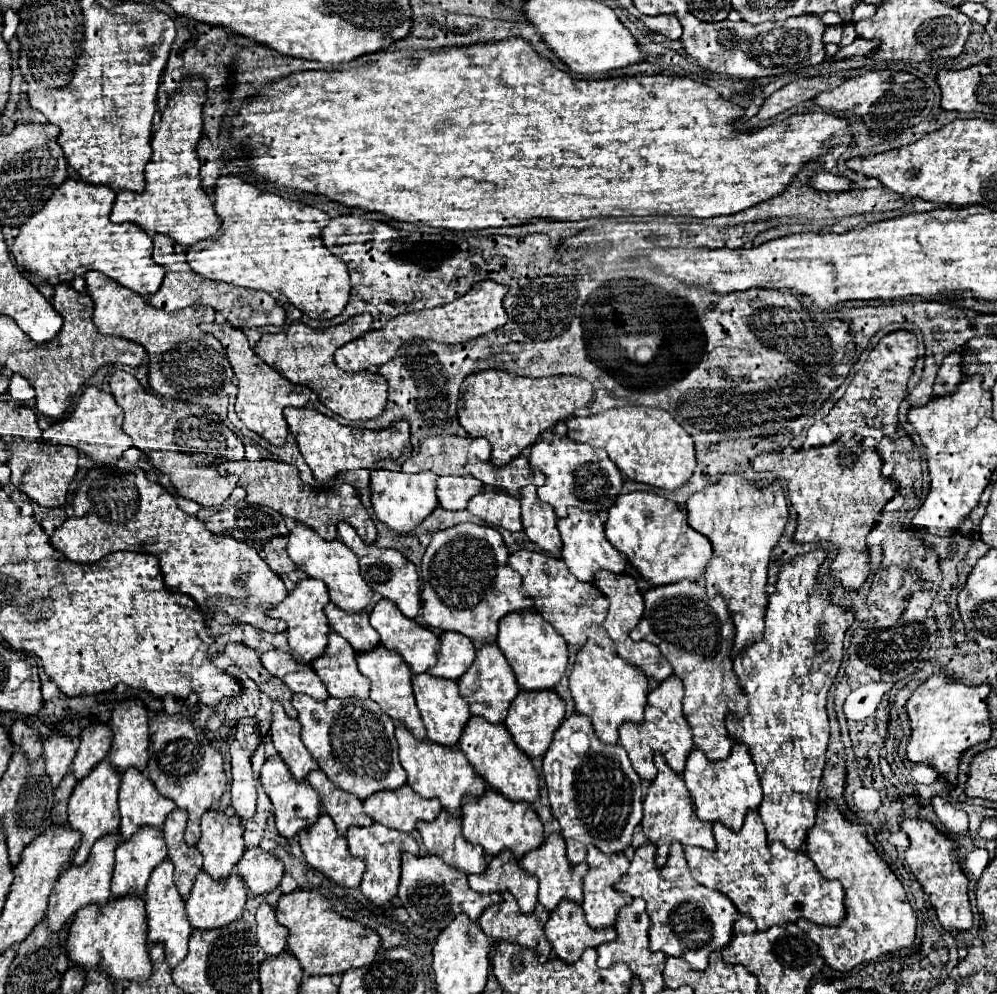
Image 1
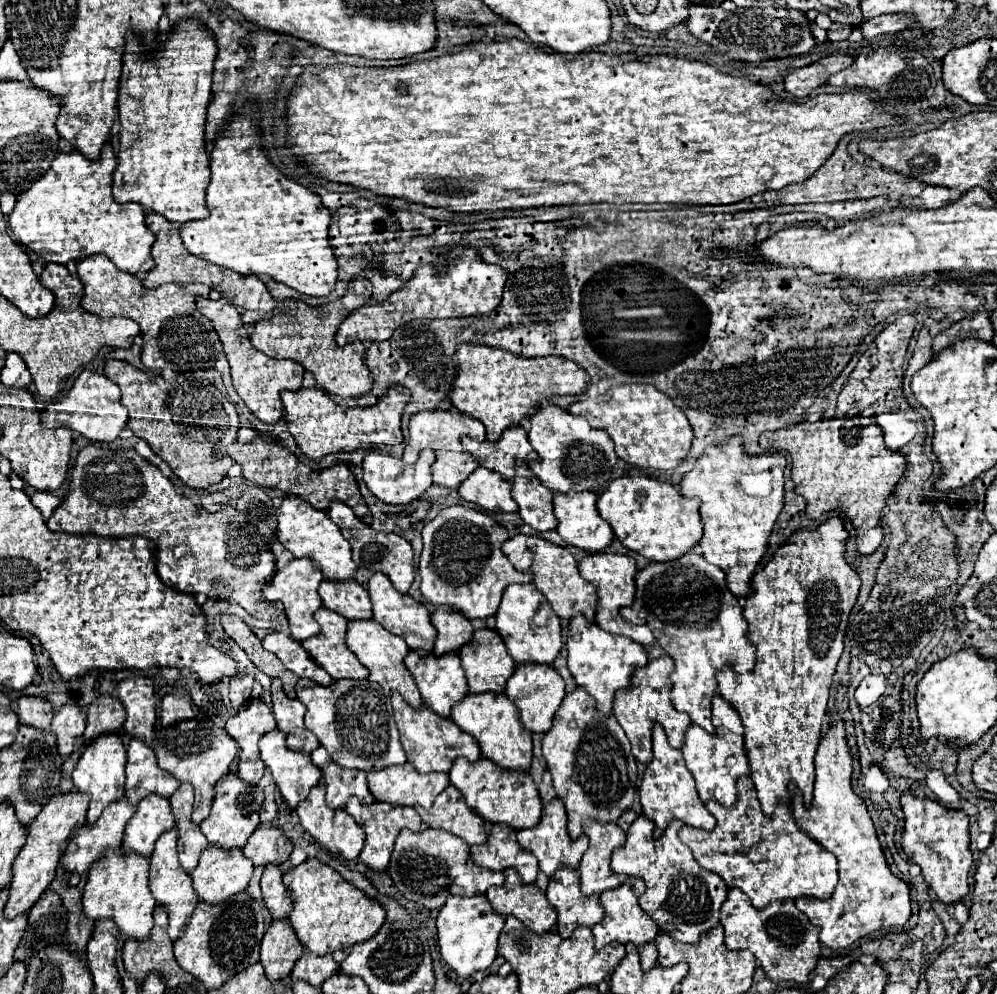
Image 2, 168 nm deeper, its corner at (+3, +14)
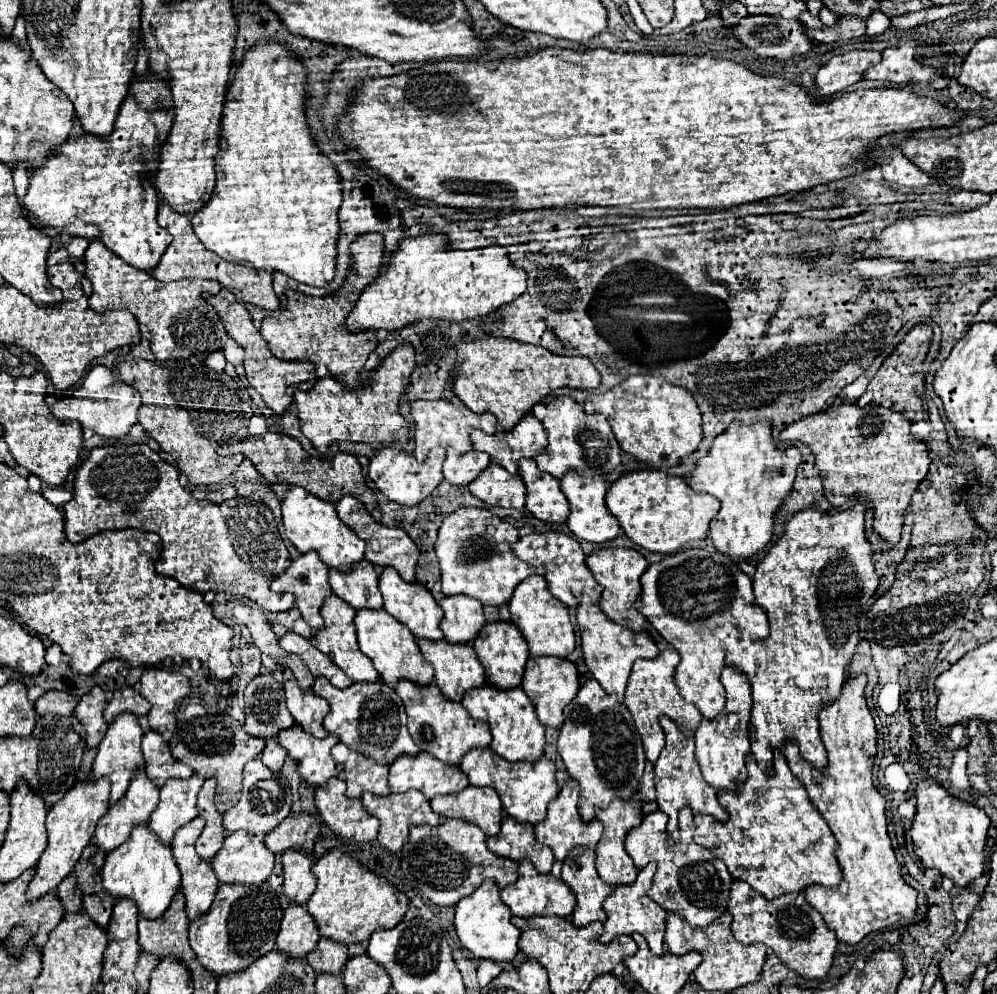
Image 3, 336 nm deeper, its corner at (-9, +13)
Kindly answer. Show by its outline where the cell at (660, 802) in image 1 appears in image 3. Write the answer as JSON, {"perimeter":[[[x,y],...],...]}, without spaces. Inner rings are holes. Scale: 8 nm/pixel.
{"perimeter":[[[660,716],[660,724],[666,734],[666,746],[660,752],[656,764],[654,764],[654,780],[656,780],[656,802],[660,810],[668,816],[668,834],[678,830],[678,810],[682,806],[690,806],[694,812],[710,814],[724,822],[728,818],[728,812],[718,804],[716,790],[702,778],[698,762],[694,758],[694,738],[686,736],[676,722],[672,722],[668,716]]]}

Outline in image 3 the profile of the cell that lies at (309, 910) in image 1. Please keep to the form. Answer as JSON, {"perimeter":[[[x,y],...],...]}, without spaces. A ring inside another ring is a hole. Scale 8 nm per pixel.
{"perimeter":[[[328,850],[312,872],[318,878],[318,886],[306,902],[308,912],[314,916],[320,934],[342,944],[360,944],[368,940],[376,928],[394,928],[408,910],[408,896],[398,892],[384,876],[374,874],[358,858],[344,854],[342,850]]]}

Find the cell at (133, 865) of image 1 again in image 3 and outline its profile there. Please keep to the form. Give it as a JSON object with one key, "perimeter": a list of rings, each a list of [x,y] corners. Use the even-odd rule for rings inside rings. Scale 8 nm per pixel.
{"perimeter":[[[194,774],[184,780],[168,780],[160,788],[160,802],[154,808],[148,826],[162,842],[172,842],[174,832],[198,816],[196,796],[204,778]]]}

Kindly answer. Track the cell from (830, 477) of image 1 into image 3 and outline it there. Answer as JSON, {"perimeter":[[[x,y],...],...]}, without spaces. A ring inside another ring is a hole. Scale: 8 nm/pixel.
{"perimeter":[[[844,402],[838,406],[828,406],[808,418],[794,422],[792,426],[782,430],[780,438],[800,440],[802,444],[812,448],[816,456],[816,466],[820,468],[820,476],[824,482],[824,494],[834,508],[842,506],[852,494],[868,496],[874,502],[874,532],[878,532],[890,544],[900,542],[904,512],[910,504],[910,498],[918,490],[920,482],[926,478],[928,466],[932,462],[928,456],[926,442],[910,434],[910,422],[900,412],[878,406],[860,408],[856,402]]]}

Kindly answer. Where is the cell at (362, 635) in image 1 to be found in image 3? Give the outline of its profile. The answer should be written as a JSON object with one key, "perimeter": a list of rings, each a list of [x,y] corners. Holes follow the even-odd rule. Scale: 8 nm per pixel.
{"perimeter":[[[368,560],[356,562],[354,570],[348,570],[348,574],[344,574],[342,570],[330,570],[330,586],[338,598],[348,602],[356,610],[360,610],[360,608],[374,608],[374,610],[382,608],[382,594],[378,590],[378,574],[374,572],[374,566]]]}

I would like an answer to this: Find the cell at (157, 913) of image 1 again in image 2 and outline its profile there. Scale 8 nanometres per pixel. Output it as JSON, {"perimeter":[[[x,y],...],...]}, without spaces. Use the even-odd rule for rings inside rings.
{"perimeter":[[[176,829],[166,831],[158,841],[156,841],[156,849],[150,857],[150,891],[154,895],[154,899],[166,907],[168,917],[170,917],[170,927],[168,927],[168,935],[172,941],[176,941],[180,937],[180,933],[184,933],[184,929],[188,927],[190,915],[198,905],[198,897],[196,891],[192,889],[192,879],[190,875],[180,867],[178,863],[178,851],[176,851],[176,839],[178,833]]]}

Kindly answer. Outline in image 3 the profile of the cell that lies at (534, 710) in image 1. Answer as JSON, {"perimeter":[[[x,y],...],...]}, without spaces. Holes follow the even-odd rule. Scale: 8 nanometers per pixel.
{"perimeter":[[[530,658],[526,664],[522,688],[536,706],[536,714],[544,726],[560,728],[564,722],[564,708],[572,702],[572,698],[578,694],[580,682],[578,682],[578,670],[576,666],[566,658]]]}

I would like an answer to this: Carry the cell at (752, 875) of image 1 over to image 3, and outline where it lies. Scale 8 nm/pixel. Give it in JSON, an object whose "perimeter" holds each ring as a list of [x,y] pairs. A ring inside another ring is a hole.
{"perimeter":[[[776,750],[772,758],[772,776],[760,770],[752,754],[746,762],[748,778],[740,790],[720,790],[718,802],[726,808],[728,820],[720,822],[706,814],[694,814],[694,840],[712,848],[714,856],[724,860],[732,878],[748,882],[766,900],[782,894],[802,892],[808,884],[836,886],[842,880],[834,850],[836,840],[822,814],[812,806],[804,784],[790,772],[784,754]]]}

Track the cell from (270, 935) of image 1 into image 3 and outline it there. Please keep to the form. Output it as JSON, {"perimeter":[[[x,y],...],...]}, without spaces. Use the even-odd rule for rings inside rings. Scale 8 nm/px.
{"perimeter":[[[286,850],[282,856],[284,866],[284,894],[290,902],[306,904],[316,888],[316,876],[312,874],[312,852],[304,850]]]}

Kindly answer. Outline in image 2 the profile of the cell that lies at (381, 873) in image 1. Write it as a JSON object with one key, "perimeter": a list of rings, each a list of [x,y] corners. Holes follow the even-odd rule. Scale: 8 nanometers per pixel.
{"perimeter":[[[352,797],[344,809],[356,819],[356,823],[366,833],[366,843],[364,843],[364,849],[360,851],[360,861],[372,871],[384,871],[388,867],[394,839],[402,827],[408,827],[414,833],[418,833],[422,827],[422,819],[414,811],[414,807],[394,807],[394,805],[386,805],[386,803],[374,803],[374,805],[364,807],[360,801],[356,801],[356,797]]]}

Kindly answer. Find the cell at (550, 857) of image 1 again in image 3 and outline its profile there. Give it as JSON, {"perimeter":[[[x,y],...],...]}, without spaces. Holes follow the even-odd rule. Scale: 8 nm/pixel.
{"perimeter":[[[568,780],[558,798],[552,800],[548,804],[548,816],[544,822],[536,824],[536,838],[540,844],[544,846],[550,846],[556,860],[564,860],[566,854],[572,850],[572,848],[596,848],[600,836],[602,836],[602,822],[600,820],[592,820],[592,822],[584,822],[578,814],[578,794],[580,794],[580,784],[576,784],[576,780]]]}

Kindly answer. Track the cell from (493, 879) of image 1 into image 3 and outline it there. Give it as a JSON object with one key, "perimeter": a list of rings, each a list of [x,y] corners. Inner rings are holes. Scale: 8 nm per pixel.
{"perimeter":[[[510,816],[502,820],[502,830],[496,836],[486,838],[488,848],[504,858],[512,858],[516,862],[528,858],[538,868],[538,872],[548,874],[554,862],[554,854],[548,846],[538,844],[534,836],[532,824],[522,824]]]}

